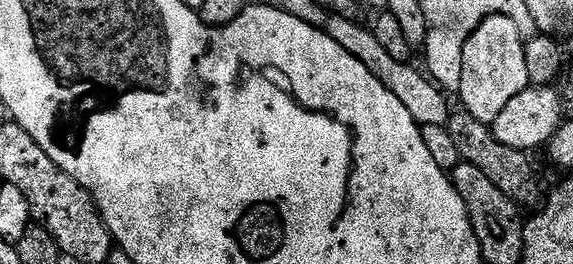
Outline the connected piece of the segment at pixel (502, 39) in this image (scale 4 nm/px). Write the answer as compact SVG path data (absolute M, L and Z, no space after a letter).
M488 16L463 46L463 78L460 107L479 122L493 125L499 113L524 88L530 87L525 57L525 40L519 26L506 16Z

